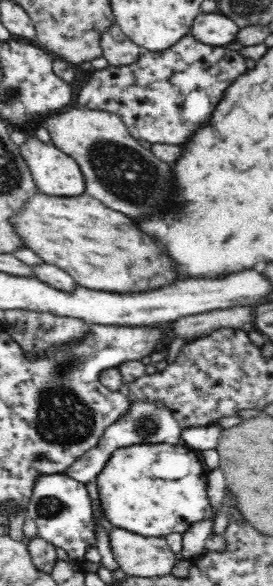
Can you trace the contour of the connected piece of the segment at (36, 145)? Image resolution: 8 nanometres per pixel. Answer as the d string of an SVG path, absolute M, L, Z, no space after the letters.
M28 137L19 145L38 191L49 196L76 197L84 194L85 179L80 166L54 144Z

